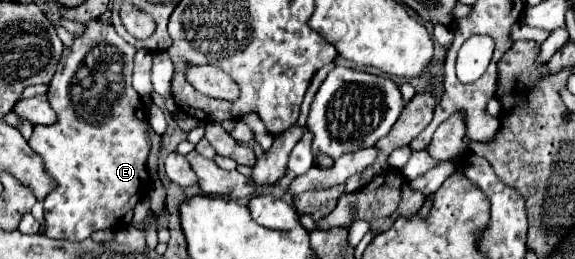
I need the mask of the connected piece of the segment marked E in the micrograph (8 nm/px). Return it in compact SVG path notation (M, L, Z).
M100 18L88 20L84 32L74 36L72 46L64 48L54 80L50 82L48 100L58 118L50 126L34 126L28 140L30 148L42 158L44 172L54 180L54 188L44 198L44 234L64 240L86 240L96 230L120 230L132 220L136 202L148 192L150 176L146 160L152 148L148 136L146 106L132 86L132 66L136 48L128 44L110 22Z

